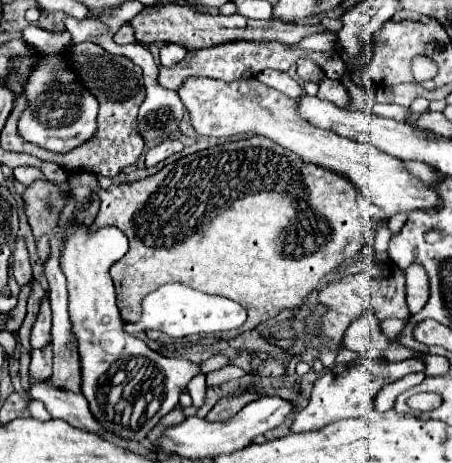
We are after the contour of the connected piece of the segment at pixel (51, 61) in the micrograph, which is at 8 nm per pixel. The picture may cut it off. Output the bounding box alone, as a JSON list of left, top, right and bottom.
[19,26,97,152]

